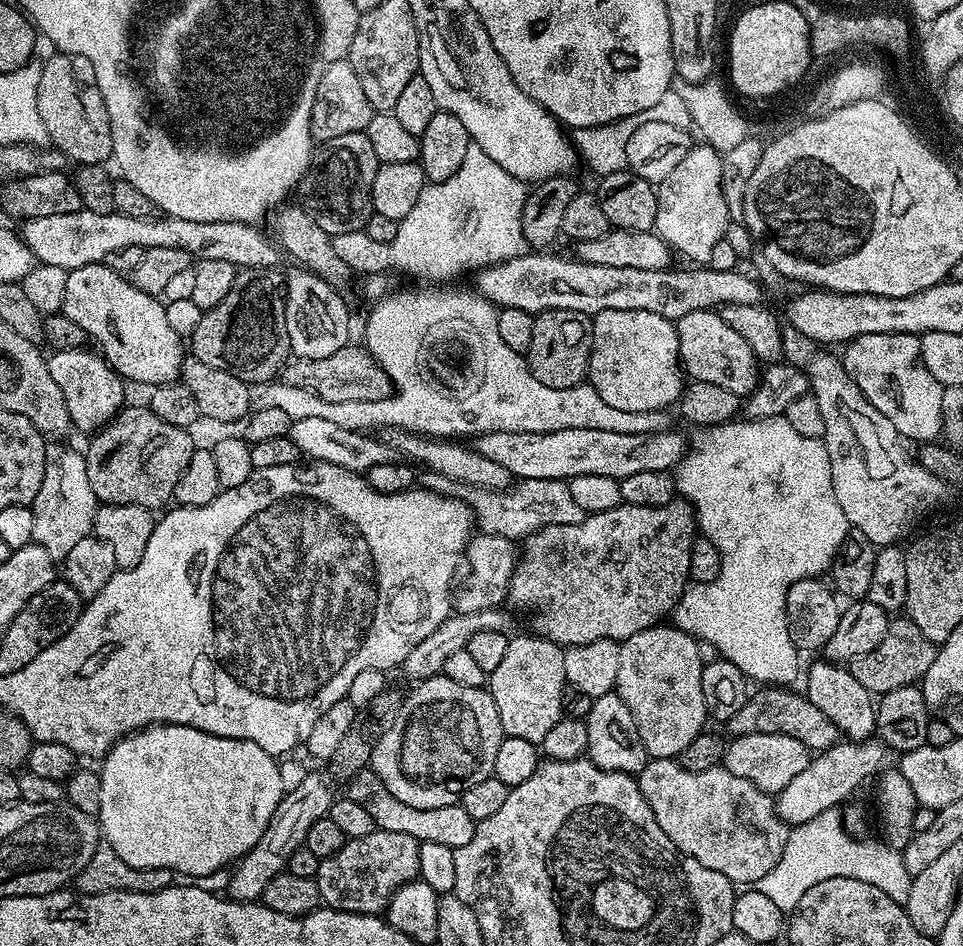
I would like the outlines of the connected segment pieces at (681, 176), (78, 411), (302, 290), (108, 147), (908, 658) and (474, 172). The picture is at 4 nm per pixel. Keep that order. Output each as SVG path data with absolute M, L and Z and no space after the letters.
M702 142L688 151L684 159L672 170L668 178L657 185L658 214L655 232L673 251L680 253L697 265L710 260L711 248L724 239L730 213L723 196L722 156L717 150Z
M91 347L71 348L70 350L62 350L61 352L53 351L47 357L48 369L50 370L50 378L54 378L54 382L58 382L58 390L62 390L62 398L66 398L66 410L70 410L70 418L72 419L72 427L78 433L88 432L95 433L104 427L120 413L120 409L125 407L124 400L125 381L117 374L107 360L99 351L93 350Z
M304 266L293 267L293 272L290 271L286 276L286 287L288 289L288 298L285 300L284 305L286 306L286 330L288 331L288 337L290 338L290 346L292 347L292 352L295 353L297 357L301 356L325 356L326 354L334 354L334 350L344 347L345 344L349 343L350 336L348 336L348 312L344 309L344 300L339 291L333 289L331 284L326 283L323 278L316 276L315 273L308 271Z
M52 54L48 61L43 61L38 82L38 114L46 125L51 147L63 152L69 161L76 160L77 165L104 164L112 155L110 114L106 114L106 102L102 102L102 94L91 83L83 84L72 64L75 64L73 57L67 54Z
M900 618L889 619L886 638L882 638L882 642L878 642L870 654L857 656L850 664L854 678L858 678L858 682L862 682L862 686L866 686L866 690L873 694L898 690L898 686L919 685L936 657L937 645L932 644L912 620L896 619Z
M469 143L462 166L450 178L437 184L425 183L414 210L398 221L398 234L394 234L392 262L408 276L421 276L424 280L452 280L459 272L487 268L510 258L525 256L529 249L524 237L522 214L529 189L525 181L506 174L494 158L490 158L474 143Z

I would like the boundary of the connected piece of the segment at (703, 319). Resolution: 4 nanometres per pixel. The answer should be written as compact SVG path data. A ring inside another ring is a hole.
M711 308L694 310L675 321L675 326L680 362L683 371L693 381L710 382L711 385L722 386L723 389L730 390L741 398L751 396L752 391L760 383L762 375L757 358L745 339L722 320L719 311Z

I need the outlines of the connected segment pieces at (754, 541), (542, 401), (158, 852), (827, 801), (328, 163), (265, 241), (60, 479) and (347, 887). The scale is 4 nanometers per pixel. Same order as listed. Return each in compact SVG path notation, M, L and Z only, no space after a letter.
M747 419L742 424L727 424L717 427L705 427L696 441L691 441L690 447L685 451L684 459L675 469L676 491L683 499L692 505L692 511L696 513L696 522L703 539L710 540L713 546L719 550L722 557L722 571L718 578L714 578L708 584L698 584L698 592L690 586L690 598L688 598L688 616L682 620L682 628L690 630L696 638L705 636L703 643L716 644L717 653L722 654L723 659L728 660L734 666L744 671L749 681L756 681L757 676L762 676L761 683L766 686L792 686L796 679L802 676L802 664L800 668L801 653L794 646L794 642L788 636L788 619L786 618L786 598L782 593L790 590L794 582L799 580L811 580L820 578L831 569L834 558L847 538L850 525L842 507L835 497L835 488L831 480L831 464L827 454L827 447L823 439L802 437L797 431L787 426L780 428L764 428L759 421Z
M397 290L391 296L384 297L383 300L377 300L371 305L372 313L368 316L368 325L364 328L364 340L372 357L386 370L386 374L392 379L393 393L384 400L377 400L367 404L326 404L323 400L306 398L306 393L300 388L295 388L283 382L276 382L271 385L272 389L268 392L267 403L278 410L284 410L293 421L302 418L326 418L327 421L341 422L343 425L351 425L357 430L374 430L378 428L385 430L391 428L400 428L408 432L419 433L421 436L433 438L466 438L469 436L475 438L481 432L493 432L494 430L510 430L511 432L553 432L554 430L574 430L572 424L572 388L551 388L542 386L538 378L528 369L527 359L521 353L510 350L506 342L502 342L502 337L498 334L498 308L492 304L479 291L473 292L403 292Z
M154 724L131 733L113 744L108 755L103 757L101 764L104 765L99 765L98 768L102 782L102 806L98 817L98 827L107 847L113 848L118 858L122 858L122 862L130 862L130 866L135 868L169 868L173 873L181 872L188 875L206 875L212 871L227 869L235 865L240 857L246 855L258 842L258 838L262 838L278 802L284 799L285 794L282 779L279 778L280 765L277 757L262 750L262 746L249 740L222 738L181 724Z
M876 738L837 742L825 752L813 755L809 759L806 770L802 770L802 774L797 774L790 781L790 786L786 786L779 792L775 797L776 813L784 819L785 824L795 826L802 822L810 822L810 818L818 818L822 810L840 808L848 800L847 796L863 780L871 781L885 767L884 755L886 755L886 749Z
M367 131L354 134L342 134L339 138L323 141L313 151L312 160L300 178L298 193L299 203L305 212L309 212L312 220L330 237L351 232L363 232L372 217L372 191L374 190L374 174L380 169L380 159L374 154L374 146L370 142Z
M87 210L78 212L67 212L66 214L46 214L45 216L34 216L23 221L24 232L22 238L26 246L34 253L37 261L50 266L62 266L66 269L81 268L87 264L101 263L111 252L126 250L130 246L138 246L142 249L169 248L170 250L186 250L193 258L193 261L205 260L206 258L230 262L238 270L245 268L271 268L275 269L276 264L282 257L281 249L277 241L271 235L260 229L256 224L244 224L240 220L234 222L194 222L190 218L178 218L169 216L157 218L147 216L146 218L130 218L121 212L110 214L94 214Z
M52 442L46 447L46 474L42 478L42 487L30 505L34 514L34 534L33 541L46 554L50 554L53 560L60 562L66 554L70 554L70 549L77 542L82 542L92 532L92 523L96 517L98 501L94 490L90 490L90 474L86 474L85 453L76 448L67 448L64 442Z
M377 830L366 838L345 839L342 850L320 861L316 885L321 901L329 908L375 916L387 909L390 898L404 884L419 877L418 850L420 841L410 834L394 834L390 830Z

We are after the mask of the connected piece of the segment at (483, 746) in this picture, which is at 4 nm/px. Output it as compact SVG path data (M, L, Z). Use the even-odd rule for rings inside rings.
M443 674L421 680L416 688L399 705L398 711L388 723L388 729L378 738L374 746L372 771L382 778L386 790L406 802L406 806L418 806L418 810L434 810L438 806L450 806L460 803L460 795L474 782L482 782L492 775L494 758L498 758L498 746L502 746L505 734L494 698L484 688L458 686L449 676Z

